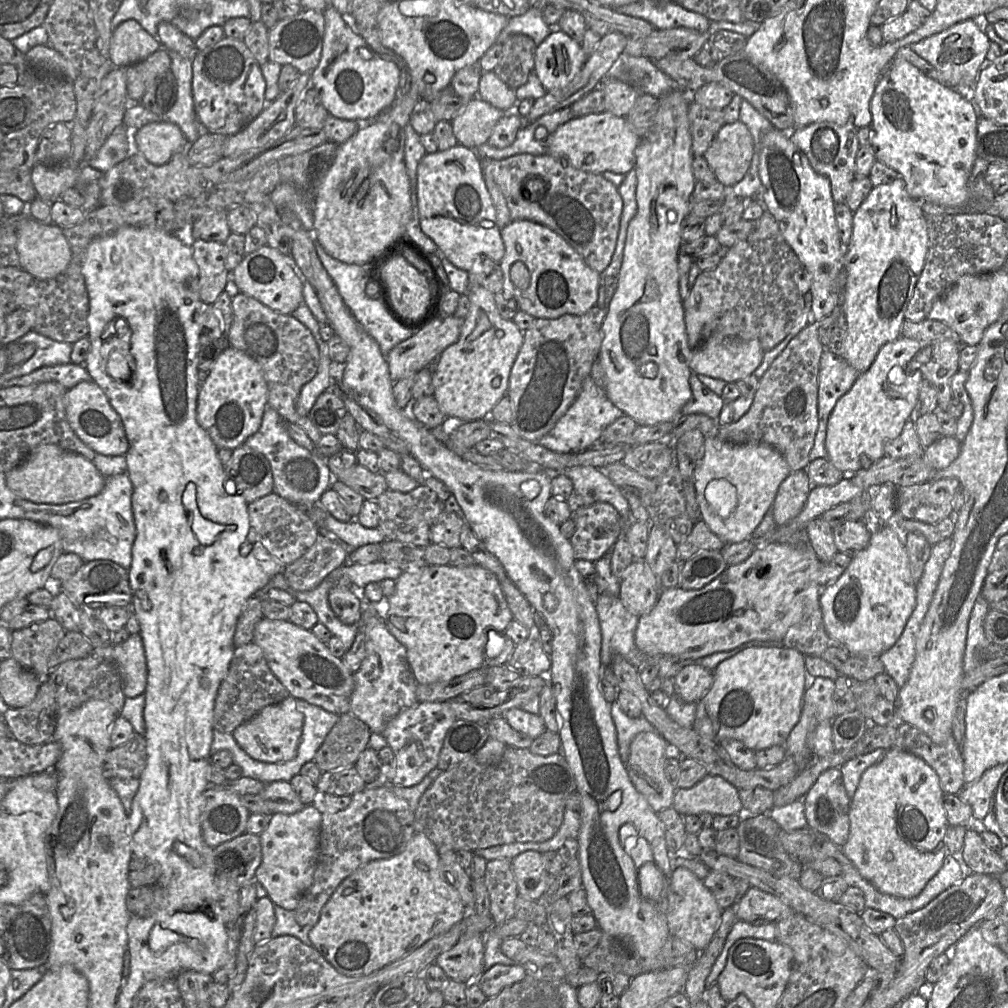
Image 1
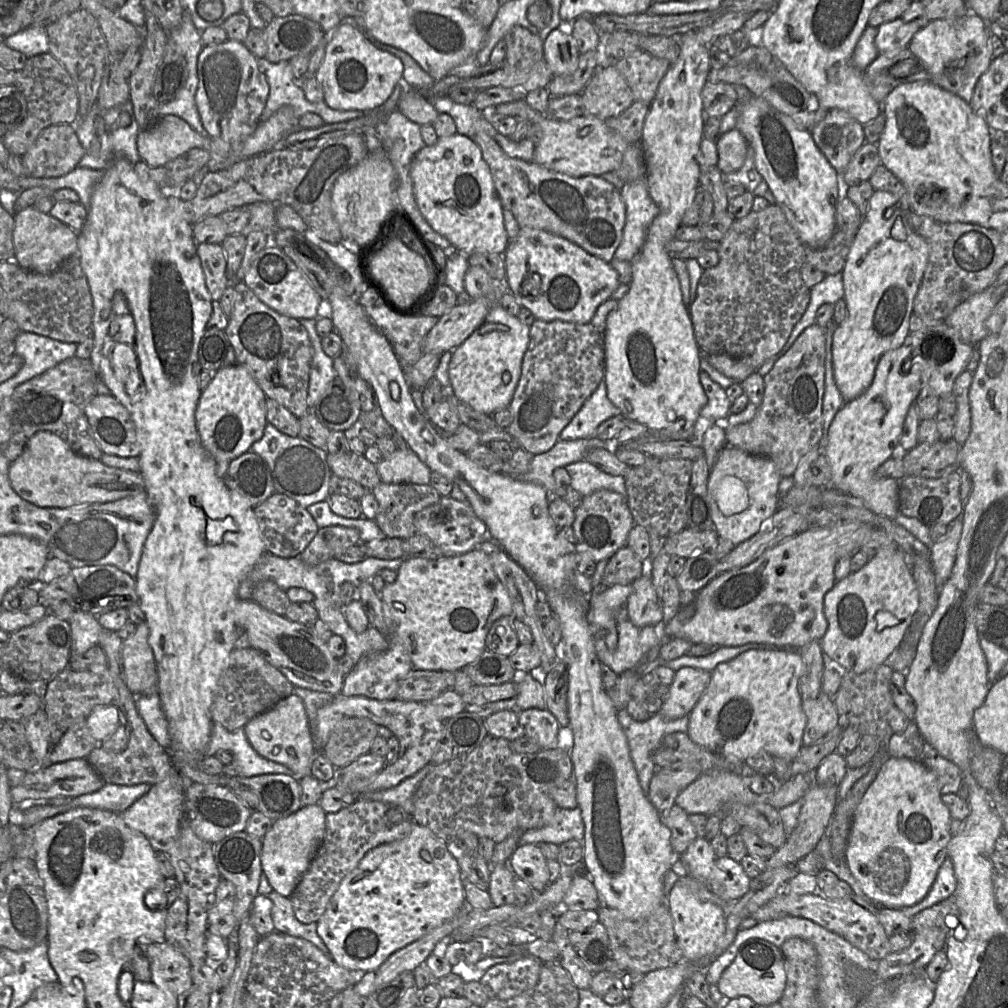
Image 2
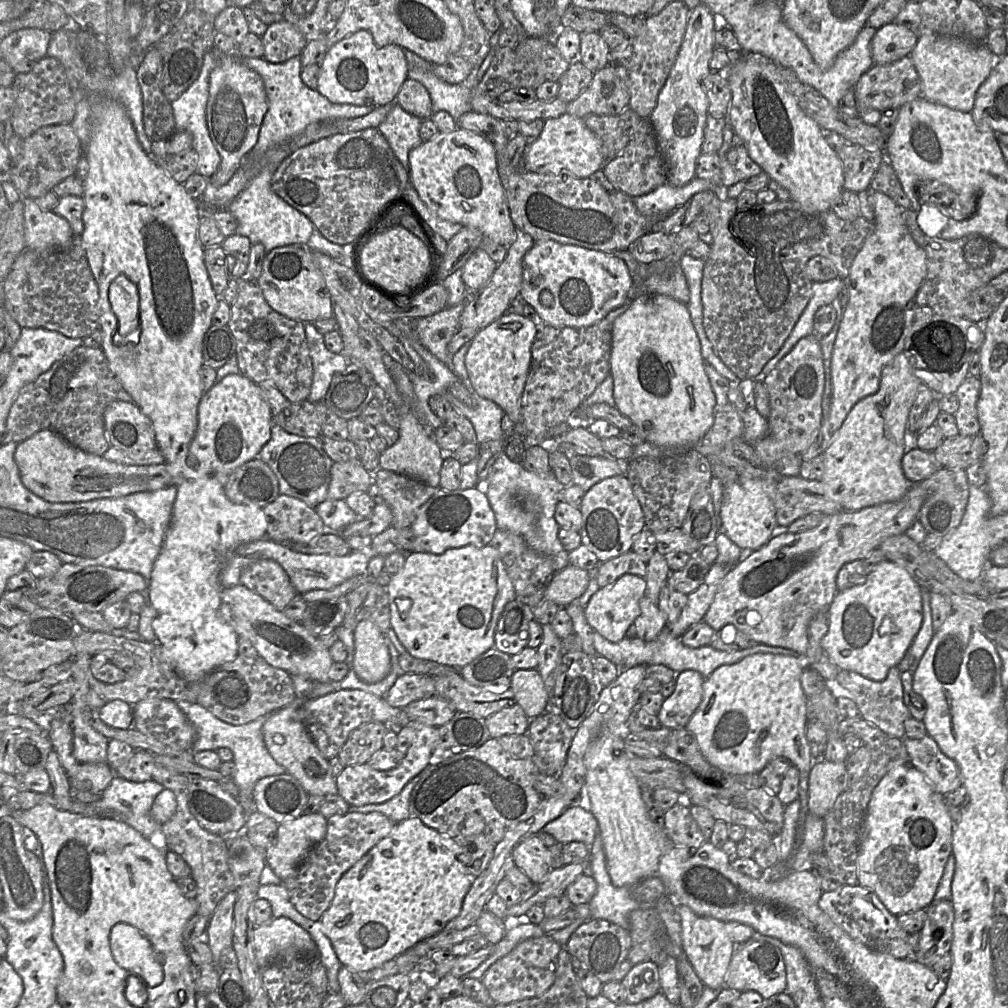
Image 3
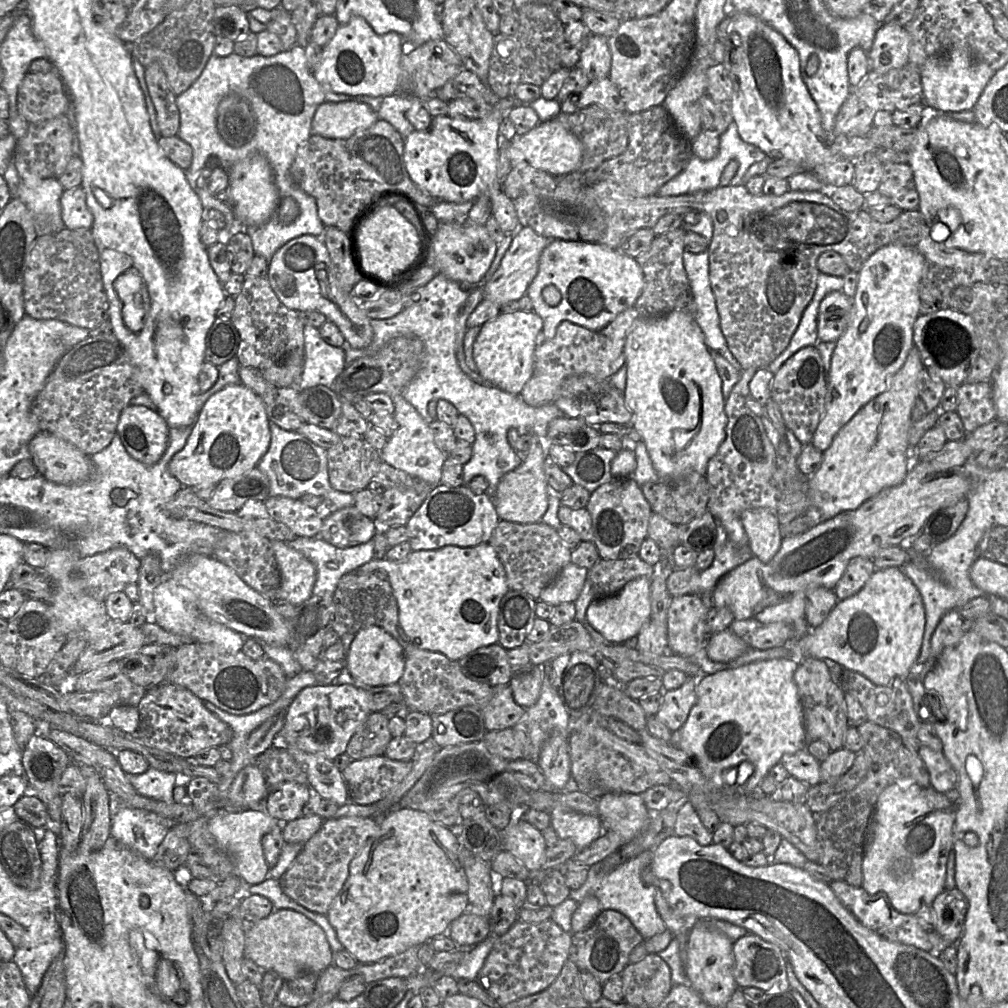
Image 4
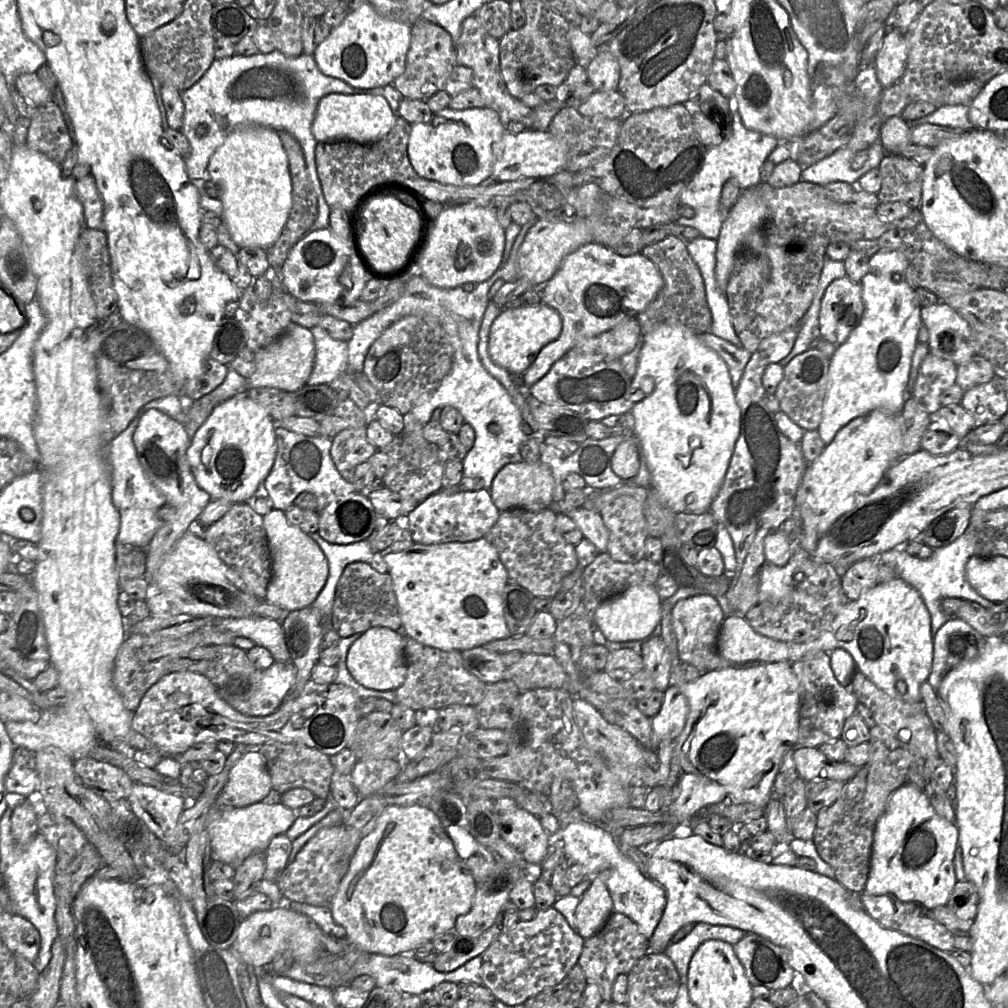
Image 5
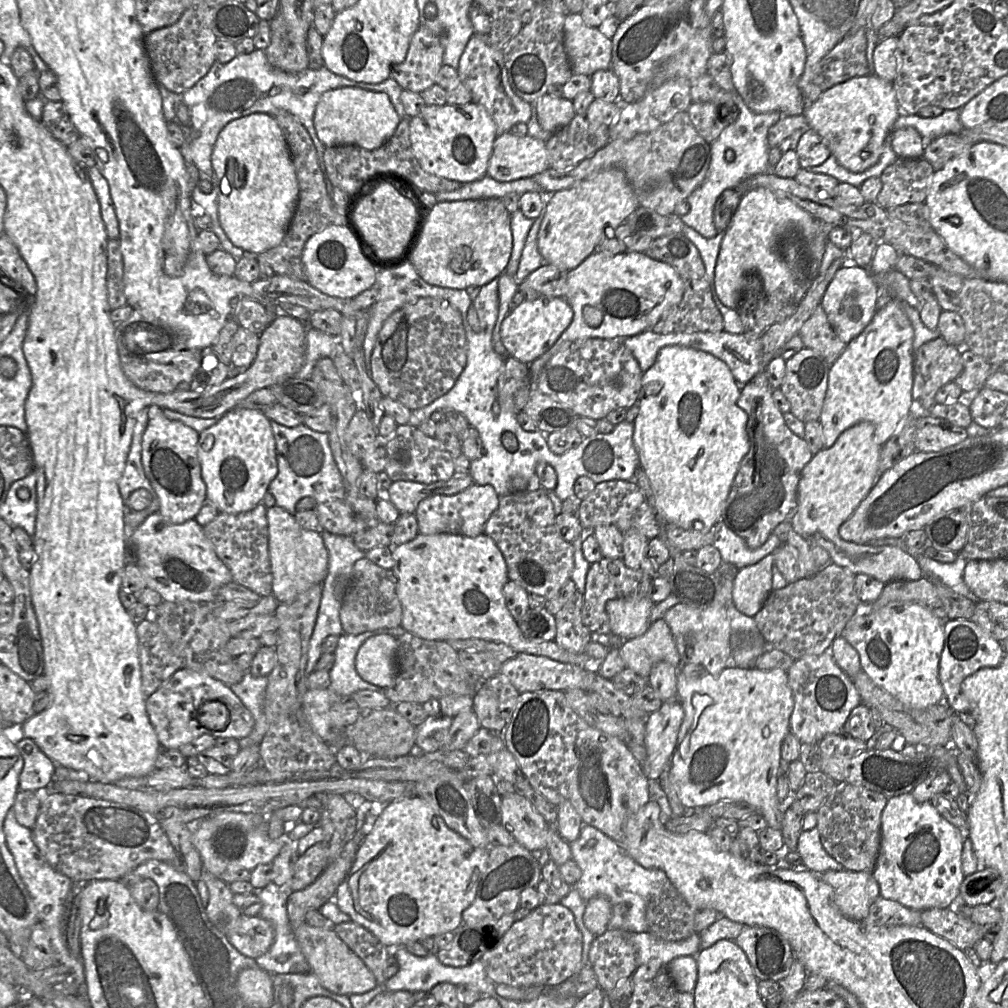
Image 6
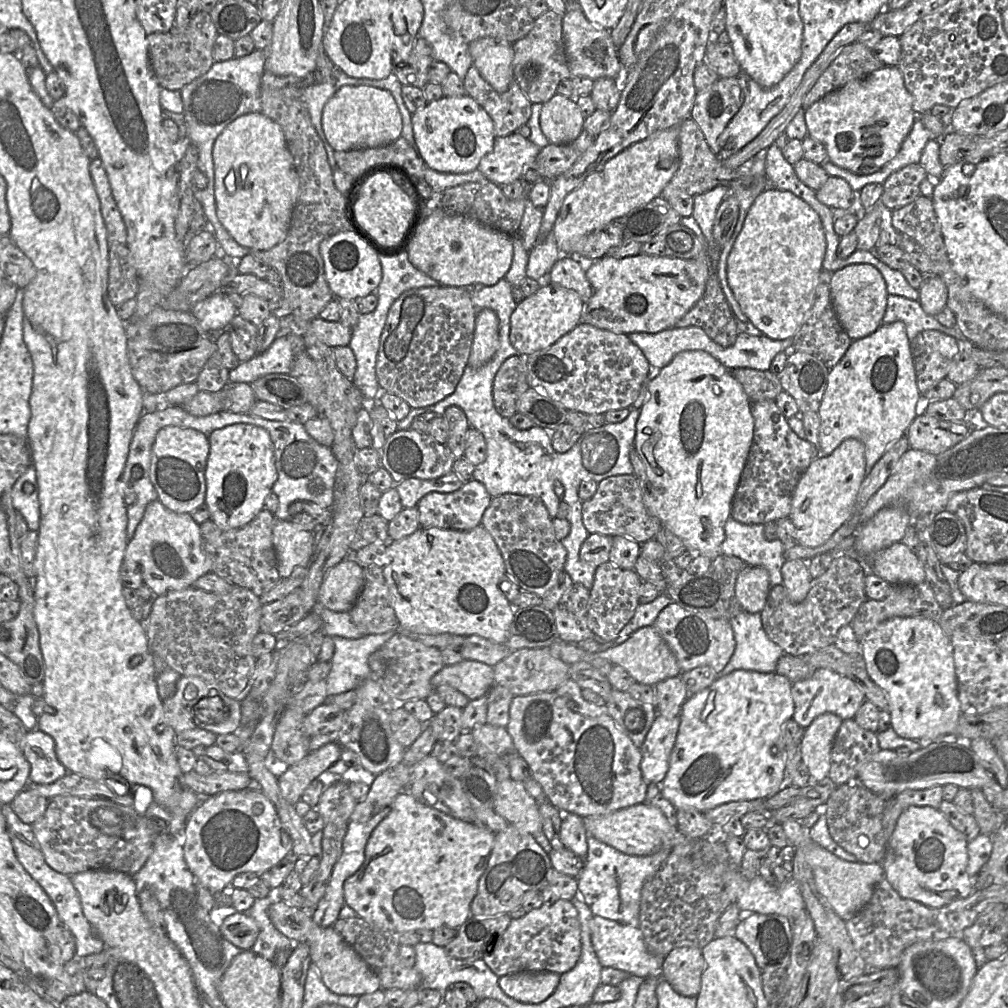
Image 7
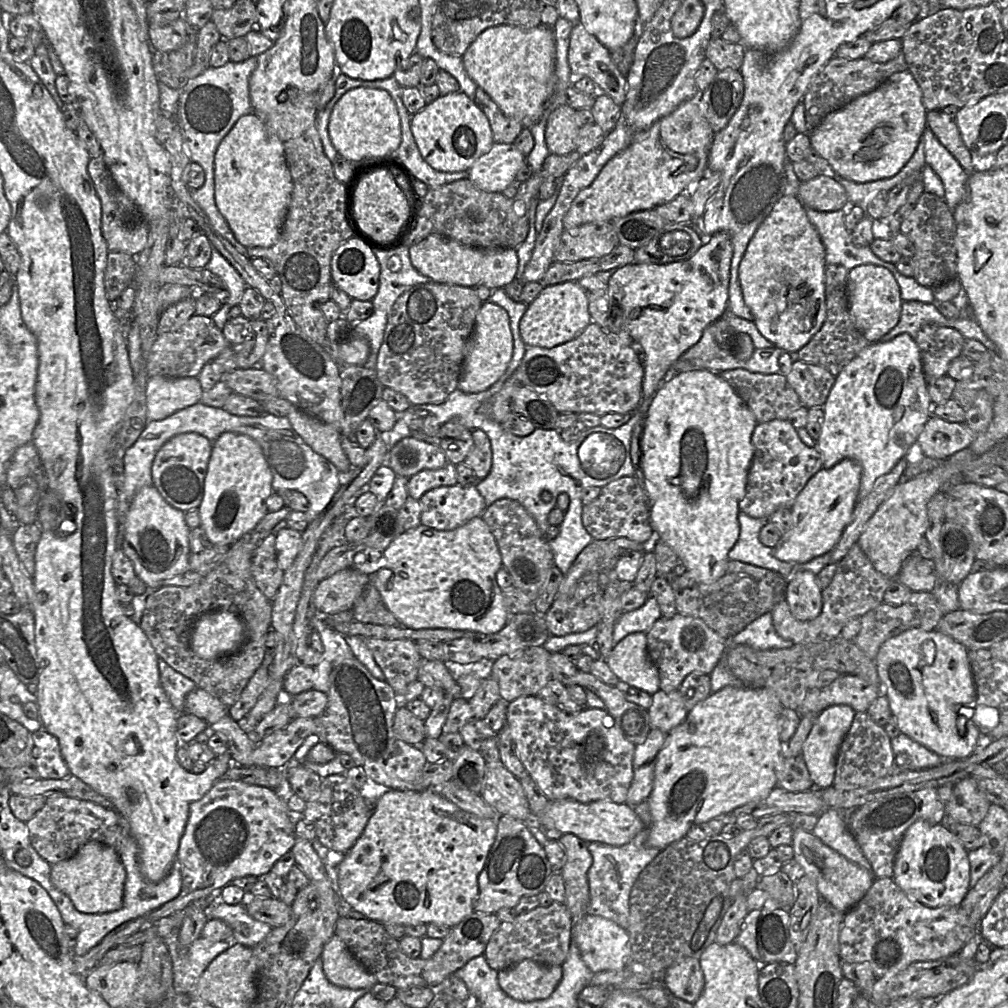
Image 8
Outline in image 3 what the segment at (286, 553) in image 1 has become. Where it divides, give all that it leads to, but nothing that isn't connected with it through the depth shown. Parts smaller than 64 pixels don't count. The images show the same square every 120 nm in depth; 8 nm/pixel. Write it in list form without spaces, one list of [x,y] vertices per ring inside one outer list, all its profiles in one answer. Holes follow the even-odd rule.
[[[280,494],[262,509],[267,524],[266,539],[282,545],[307,542],[325,531],[312,507],[295,497]]]

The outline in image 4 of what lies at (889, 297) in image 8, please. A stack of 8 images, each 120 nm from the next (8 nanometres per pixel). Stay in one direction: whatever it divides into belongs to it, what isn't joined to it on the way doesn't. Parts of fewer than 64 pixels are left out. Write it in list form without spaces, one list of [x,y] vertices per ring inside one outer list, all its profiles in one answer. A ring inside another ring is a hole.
[[[832,291],[821,300],[817,316],[818,341],[839,339],[850,322],[852,306],[852,298],[842,291]]]

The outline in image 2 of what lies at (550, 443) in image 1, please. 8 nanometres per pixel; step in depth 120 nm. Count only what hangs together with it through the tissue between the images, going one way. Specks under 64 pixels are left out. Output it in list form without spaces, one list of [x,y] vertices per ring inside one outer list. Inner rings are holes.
[[[603,379],[569,424],[561,431],[559,440],[595,437],[594,434],[601,423],[619,414],[621,410],[609,400],[607,386]]]

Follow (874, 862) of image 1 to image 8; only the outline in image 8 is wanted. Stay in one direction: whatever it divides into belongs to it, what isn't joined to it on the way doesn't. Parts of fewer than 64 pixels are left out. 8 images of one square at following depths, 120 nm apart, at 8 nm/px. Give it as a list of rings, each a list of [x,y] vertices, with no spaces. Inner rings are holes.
[[[918,820],[904,833],[892,879],[911,899],[929,908],[960,905],[969,891],[968,851],[944,825]]]

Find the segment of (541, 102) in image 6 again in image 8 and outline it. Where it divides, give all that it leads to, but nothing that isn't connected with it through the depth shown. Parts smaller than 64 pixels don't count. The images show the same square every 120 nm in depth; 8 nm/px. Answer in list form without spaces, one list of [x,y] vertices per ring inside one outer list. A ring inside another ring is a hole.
[[[563,104],[549,114],[544,136],[550,153],[561,156],[576,151],[575,139],[579,126],[575,122],[575,112],[570,106]]]

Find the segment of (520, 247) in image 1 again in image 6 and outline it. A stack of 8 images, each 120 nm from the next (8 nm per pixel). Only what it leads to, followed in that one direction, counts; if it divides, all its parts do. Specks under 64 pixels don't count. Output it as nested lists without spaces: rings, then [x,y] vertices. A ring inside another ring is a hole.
[[[595,251],[567,273],[565,299],[571,305],[574,315],[570,326],[557,342],[585,338],[625,338],[652,330],[665,312],[680,303],[683,293],[683,281],[667,263],[640,252],[613,254]],[[585,306],[593,306],[602,312],[603,321],[600,326],[593,328],[585,323]]]

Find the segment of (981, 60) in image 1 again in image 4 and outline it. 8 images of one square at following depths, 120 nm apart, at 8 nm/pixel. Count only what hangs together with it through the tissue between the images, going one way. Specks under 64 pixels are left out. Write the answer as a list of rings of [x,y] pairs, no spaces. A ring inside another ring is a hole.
[[[951,50],[929,58],[920,69],[923,103],[944,113],[972,110],[996,71],[975,61],[966,50]]]

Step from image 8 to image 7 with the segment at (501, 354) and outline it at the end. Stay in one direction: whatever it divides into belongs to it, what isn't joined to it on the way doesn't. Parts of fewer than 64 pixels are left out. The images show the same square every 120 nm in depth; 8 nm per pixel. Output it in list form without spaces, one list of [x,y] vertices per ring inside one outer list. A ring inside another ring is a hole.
[[[484,308],[476,314],[468,365],[480,367],[487,363],[499,347],[499,319],[495,311]]]

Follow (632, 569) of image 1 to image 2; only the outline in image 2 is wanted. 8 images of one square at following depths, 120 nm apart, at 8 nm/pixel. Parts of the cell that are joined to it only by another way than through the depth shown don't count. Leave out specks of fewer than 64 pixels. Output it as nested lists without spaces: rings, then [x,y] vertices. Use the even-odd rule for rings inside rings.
[[[641,575],[631,583],[631,587],[631,593],[625,603],[629,620],[637,627],[657,626],[661,628],[664,624],[664,614],[649,575]]]

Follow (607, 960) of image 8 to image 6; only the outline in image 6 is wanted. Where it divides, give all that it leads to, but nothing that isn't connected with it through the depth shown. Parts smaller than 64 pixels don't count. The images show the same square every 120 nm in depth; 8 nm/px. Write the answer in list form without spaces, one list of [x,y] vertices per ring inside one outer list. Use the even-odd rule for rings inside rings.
[[[649,932],[630,933],[630,940],[636,951],[637,967],[651,960],[668,965],[677,957],[694,955],[700,946],[699,933],[680,941],[663,941]]]

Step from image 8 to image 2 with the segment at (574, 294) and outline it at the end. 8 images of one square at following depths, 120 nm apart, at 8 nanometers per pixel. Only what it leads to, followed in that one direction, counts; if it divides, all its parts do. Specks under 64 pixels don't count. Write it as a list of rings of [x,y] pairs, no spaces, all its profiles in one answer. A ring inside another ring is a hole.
[[[497,303],[481,326],[452,351],[448,374],[453,394],[474,410],[490,416],[498,410],[509,408],[521,377],[529,341],[530,326]]]

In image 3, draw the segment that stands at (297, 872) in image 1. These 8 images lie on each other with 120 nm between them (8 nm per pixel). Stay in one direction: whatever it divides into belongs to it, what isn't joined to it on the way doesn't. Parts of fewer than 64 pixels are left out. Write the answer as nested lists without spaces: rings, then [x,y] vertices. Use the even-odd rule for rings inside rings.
[[[319,812],[278,824],[275,841],[265,850],[266,864],[282,881],[287,879],[326,831],[327,818]]]

